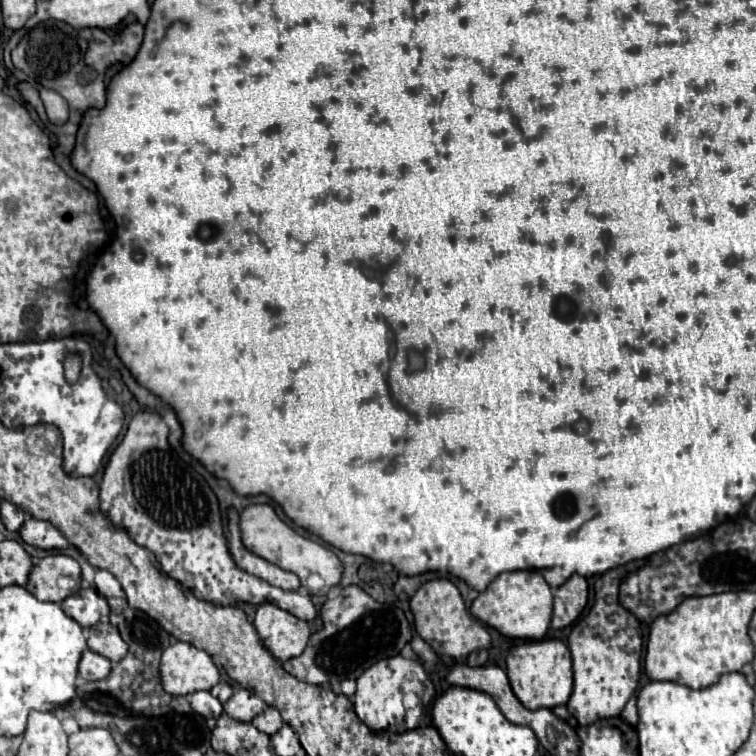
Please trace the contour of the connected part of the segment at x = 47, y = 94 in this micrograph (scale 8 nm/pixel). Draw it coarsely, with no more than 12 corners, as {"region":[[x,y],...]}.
{"region":[[40,90],[50,122],[68,120],[68,104],[52,90]]}

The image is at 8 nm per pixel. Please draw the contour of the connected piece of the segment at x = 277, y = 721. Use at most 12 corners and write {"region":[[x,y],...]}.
{"region":[[266,708],[252,724],[274,734],[282,728],[282,716],[276,708]]}

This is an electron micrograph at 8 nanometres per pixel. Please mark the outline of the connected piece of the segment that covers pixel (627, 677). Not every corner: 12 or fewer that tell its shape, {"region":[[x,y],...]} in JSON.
{"region":[[636,560],[604,572],[572,628],[570,714],[620,716],[638,688],[642,628],[618,602]]}

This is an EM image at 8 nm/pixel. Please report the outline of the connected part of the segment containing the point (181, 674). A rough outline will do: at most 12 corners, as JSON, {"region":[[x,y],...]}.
{"region":[[188,642],[162,654],[162,686],[172,696],[210,690],[212,658]]}

